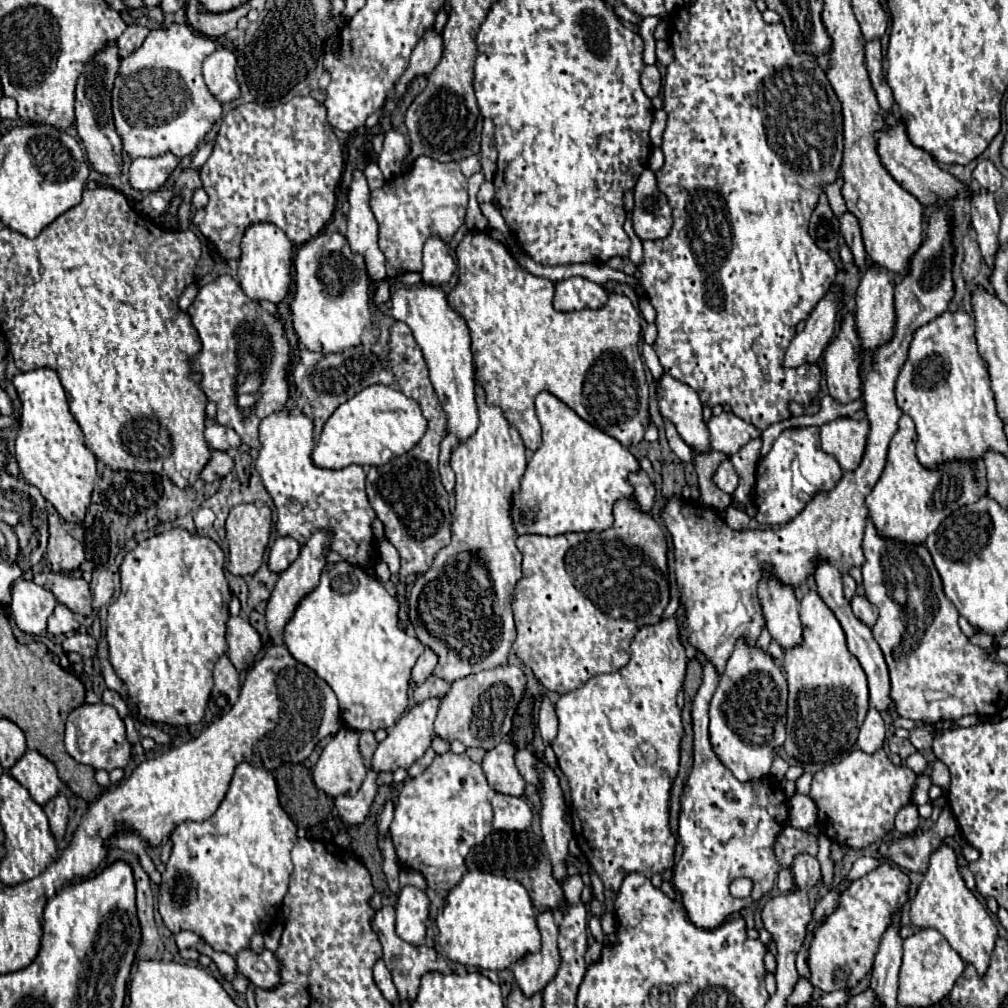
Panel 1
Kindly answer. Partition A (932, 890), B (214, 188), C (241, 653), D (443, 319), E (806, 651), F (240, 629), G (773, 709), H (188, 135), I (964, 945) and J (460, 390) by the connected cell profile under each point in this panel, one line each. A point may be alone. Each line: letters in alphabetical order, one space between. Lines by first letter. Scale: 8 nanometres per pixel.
A I
B
C F
D J
E
G
H

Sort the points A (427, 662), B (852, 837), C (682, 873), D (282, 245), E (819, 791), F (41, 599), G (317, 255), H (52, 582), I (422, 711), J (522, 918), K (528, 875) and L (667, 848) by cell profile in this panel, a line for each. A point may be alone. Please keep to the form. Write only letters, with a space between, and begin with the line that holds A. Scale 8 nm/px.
A
B E
C
D
F
G
H
I
J
K
L

